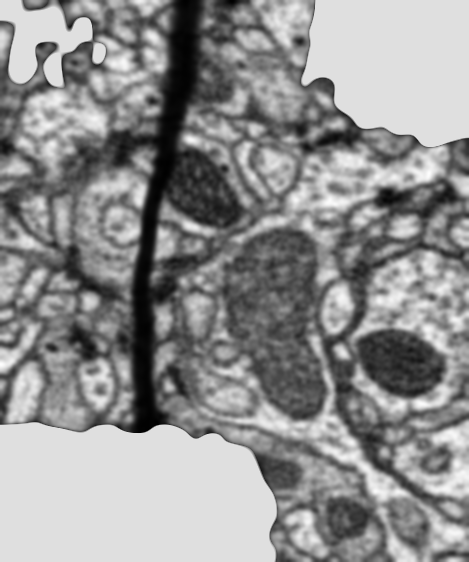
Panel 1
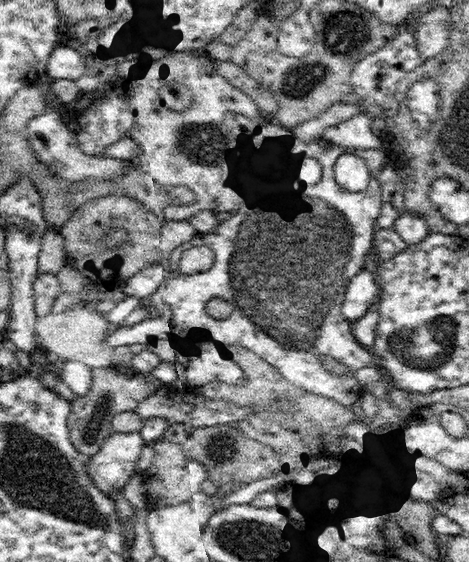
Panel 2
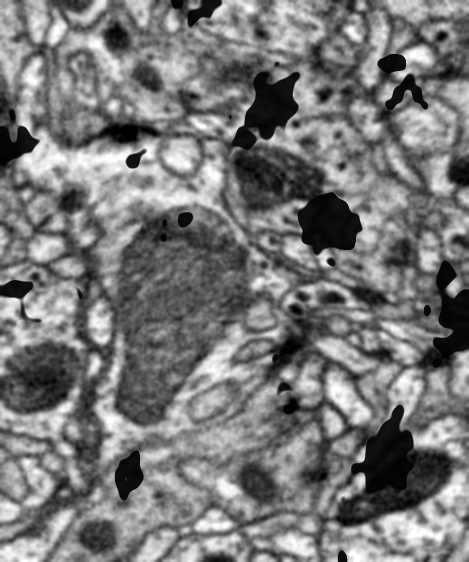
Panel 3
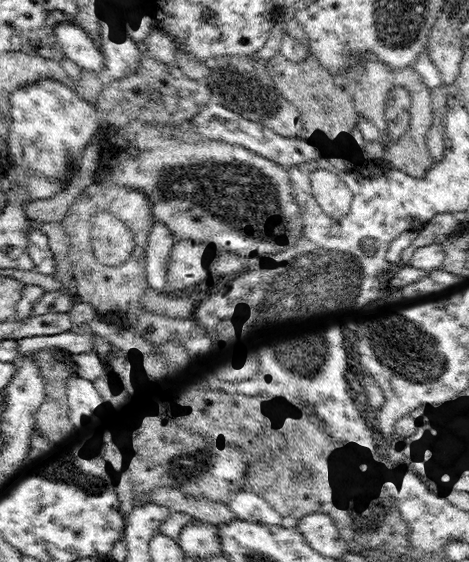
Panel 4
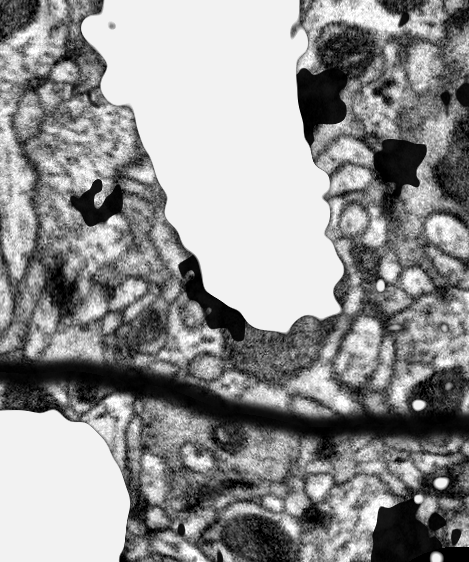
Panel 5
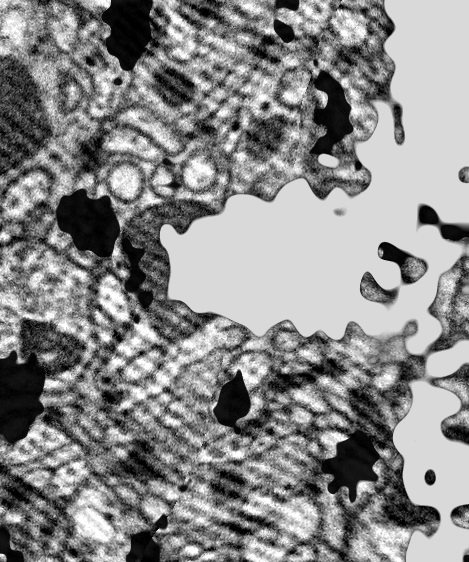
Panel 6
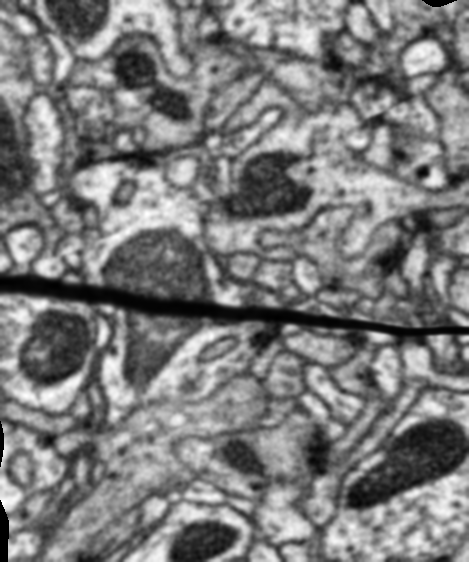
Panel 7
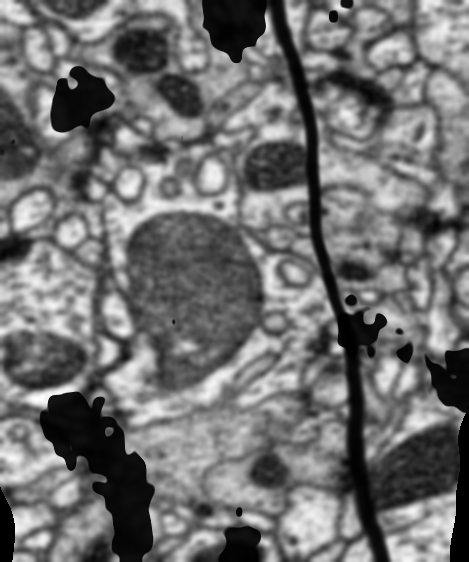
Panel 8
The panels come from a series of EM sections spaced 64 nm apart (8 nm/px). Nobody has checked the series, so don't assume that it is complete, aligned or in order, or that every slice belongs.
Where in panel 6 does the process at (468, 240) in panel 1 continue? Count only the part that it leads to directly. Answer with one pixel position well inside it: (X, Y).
(26, 193)

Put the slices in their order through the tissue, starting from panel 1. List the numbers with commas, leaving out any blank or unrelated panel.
1, 4, 3, 7, 8, 2, 6, 5

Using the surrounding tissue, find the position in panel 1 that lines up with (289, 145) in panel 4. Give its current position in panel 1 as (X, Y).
(231, 124)

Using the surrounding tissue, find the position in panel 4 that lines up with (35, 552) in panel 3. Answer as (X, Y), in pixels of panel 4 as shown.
(428, 518)

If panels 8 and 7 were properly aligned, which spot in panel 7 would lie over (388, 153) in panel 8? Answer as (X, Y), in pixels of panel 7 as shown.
(386, 161)

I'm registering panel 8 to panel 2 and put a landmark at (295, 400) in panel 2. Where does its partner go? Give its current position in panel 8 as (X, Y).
(189, 423)

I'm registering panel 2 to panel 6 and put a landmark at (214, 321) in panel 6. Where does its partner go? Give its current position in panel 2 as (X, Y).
(250, 322)

